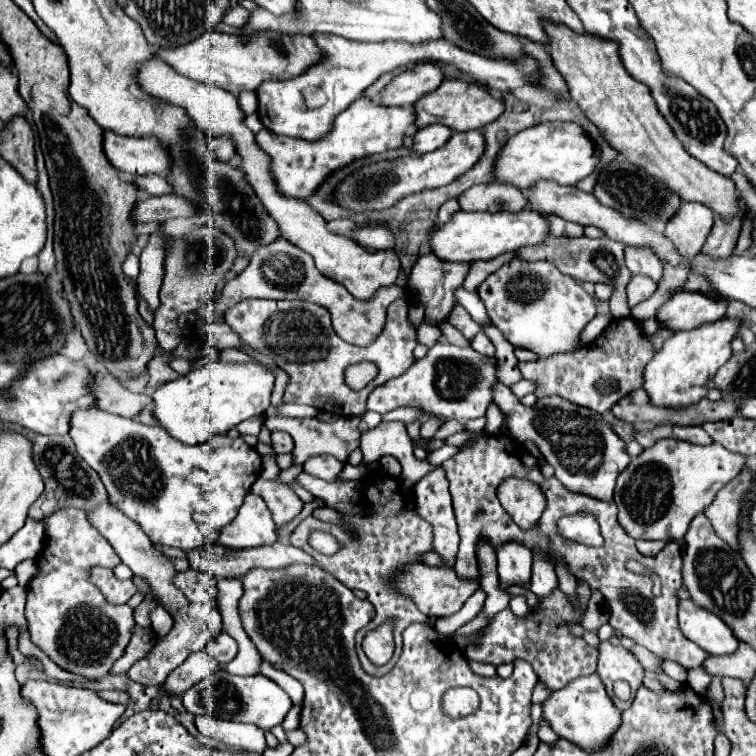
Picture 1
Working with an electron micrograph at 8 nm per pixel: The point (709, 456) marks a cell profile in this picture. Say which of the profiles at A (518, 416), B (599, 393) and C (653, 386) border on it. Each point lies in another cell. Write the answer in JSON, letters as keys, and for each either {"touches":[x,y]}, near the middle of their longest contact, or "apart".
{"A":{"touches":[617,478]},"B":"apart","C":"apart"}

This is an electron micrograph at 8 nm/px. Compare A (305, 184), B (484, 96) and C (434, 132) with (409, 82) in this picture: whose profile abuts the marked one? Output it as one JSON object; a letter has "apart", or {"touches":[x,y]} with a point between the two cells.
{"A":{"touches":[394,105]},"B":{"touches":[428,93]},"C":"apart"}

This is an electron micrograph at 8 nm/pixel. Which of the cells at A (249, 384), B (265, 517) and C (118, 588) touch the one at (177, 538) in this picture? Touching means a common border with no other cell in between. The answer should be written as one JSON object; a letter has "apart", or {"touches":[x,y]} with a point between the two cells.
{"A":{"touches":[186,443]},"B":{"touches":[234,517]},"C":"apart"}

